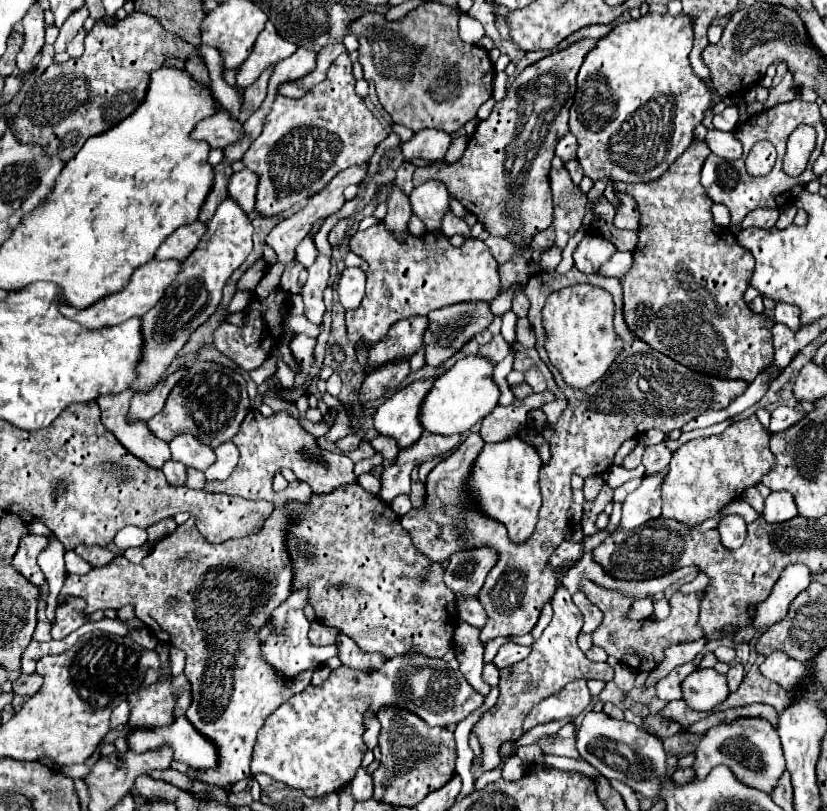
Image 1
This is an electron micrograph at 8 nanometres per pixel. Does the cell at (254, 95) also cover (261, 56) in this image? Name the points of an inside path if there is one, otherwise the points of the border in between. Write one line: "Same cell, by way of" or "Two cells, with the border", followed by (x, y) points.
Two cells, with the border (244, 89), (252, 85), (270, 65), (276, 64)

